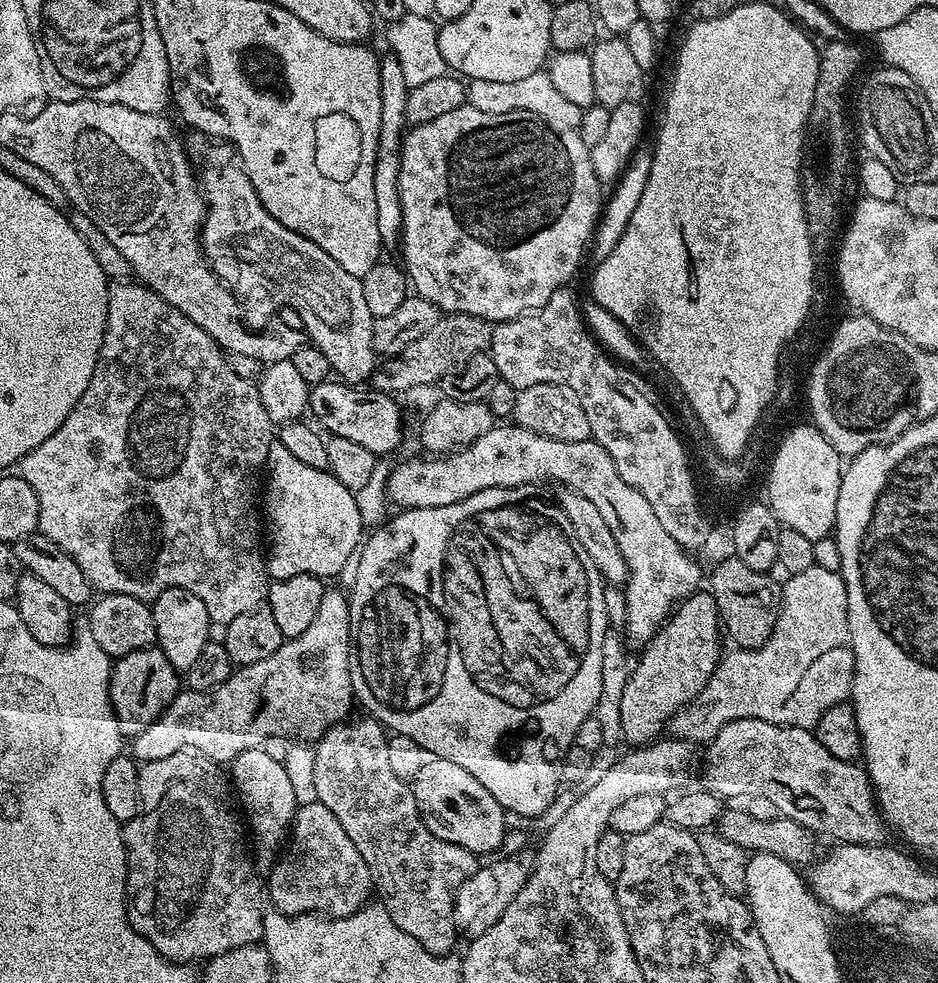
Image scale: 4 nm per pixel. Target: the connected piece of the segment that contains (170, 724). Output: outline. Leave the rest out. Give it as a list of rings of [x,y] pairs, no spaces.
[[[325,591],[322,603],[318,606],[318,614],[314,614],[314,622],[310,622],[310,626],[306,626],[306,630],[302,630],[300,636],[293,636],[285,639],[283,646],[274,654],[270,654],[270,658],[262,658],[262,662],[254,662],[237,667],[231,678],[226,682],[222,682],[222,686],[218,686],[209,692],[194,692],[191,690],[181,690],[177,692],[176,697],[170,702],[170,706],[166,706],[166,710],[155,722],[146,728],[142,734],[131,737],[130,749],[131,755],[137,761],[147,762],[149,760],[157,760],[158,758],[170,758],[170,754],[178,754],[179,752],[200,752],[206,758],[215,760],[217,764],[224,766],[231,762],[234,758],[238,758],[238,754],[242,754],[251,748],[261,747],[264,740],[271,736],[282,736],[291,738],[296,742],[315,742],[335,726],[335,724],[343,724],[349,719],[352,704],[354,708],[354,693],[352,691],[352,679],[350,678],[350,654],[352,653],[352,639],[350,638],[350,606],[348,605],[348,596],[345,593]]]

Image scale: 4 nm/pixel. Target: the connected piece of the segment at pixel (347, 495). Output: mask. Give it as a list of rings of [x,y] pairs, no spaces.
[[[278,442],[268,451],[262,520],[266,525],[266,567],[272,580],[298,574],[339,577],[346,558],[358,551],[366,532],[362,514],[358,514],[356,493],[342,486],[331,472],[306,466]]]

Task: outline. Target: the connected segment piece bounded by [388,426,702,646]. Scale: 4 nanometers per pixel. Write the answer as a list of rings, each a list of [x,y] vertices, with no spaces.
[[[494,426],[482,438],[465,448],[457,448],[447,454],[419,454],[413,460],[404,460],[388,473],[388,499],[397,509],[437,508],[462,502],[470,494],[478,494],[491,488],[522,488],[539,485],[539,480],[553,480],[590,498],[598,514],[610,526],[622,558],[626,558],[628,578],[623,589],[626,602],[626,618],[623,631],[627,639],[643,646],[655,636],[660,625],[672,615],[681,600],[691,596],[702,584],[700,568],[691,560],[689,549],[678,546],[670,534],[658,522],[658,517],[634,490],[622,482],[622,474],[597,440],[562,442],[558,438],[546,438],[525,428]]]

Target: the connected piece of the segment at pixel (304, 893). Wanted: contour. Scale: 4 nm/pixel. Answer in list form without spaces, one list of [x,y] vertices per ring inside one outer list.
[[[317,802],[297,807],[286,847],[267,873],[266,896],[275,911],[287,916],[319,914],[337,920],[369,903],[374,896],[374,885],[366,858],[358,854],[358,846],[342,830],[342,822]]]

